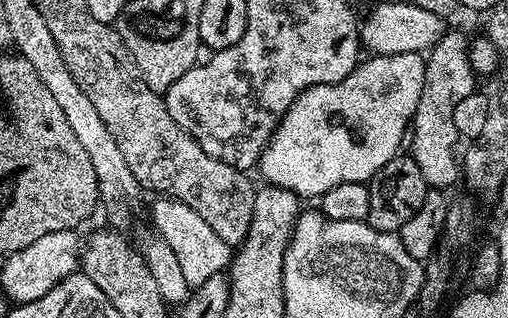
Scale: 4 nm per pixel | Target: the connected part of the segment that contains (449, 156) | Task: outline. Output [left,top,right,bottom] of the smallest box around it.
[409,29,477,188]

